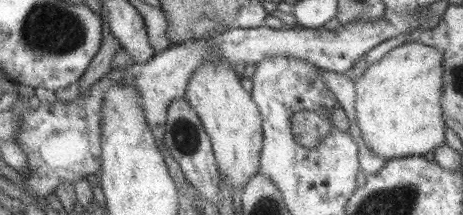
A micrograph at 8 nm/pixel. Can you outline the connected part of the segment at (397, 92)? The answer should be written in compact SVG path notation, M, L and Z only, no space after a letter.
M420 42L402 44L379 61L372 62L356 82L357 124L367 147L386 160L411 156L423 156L444 144L447 124L444 121L441 103L444 90L444 52L424 46Z

